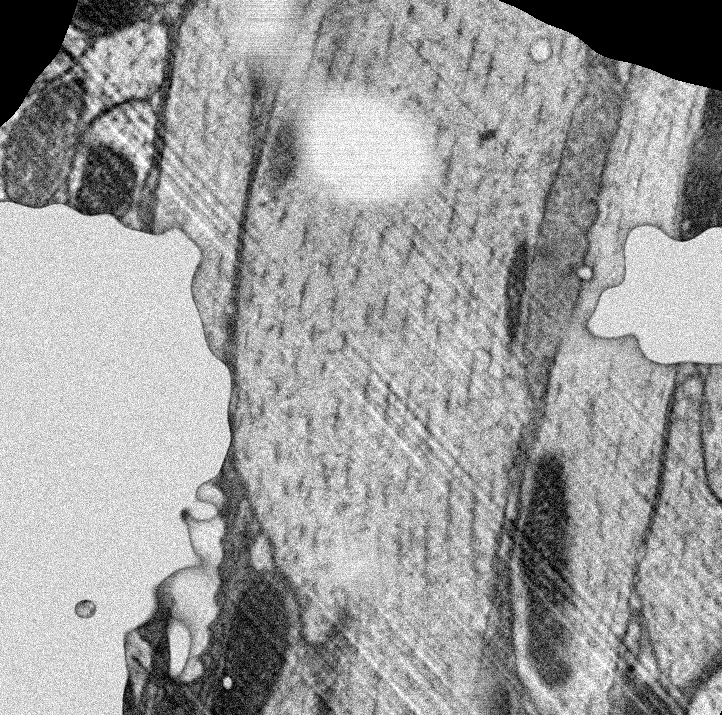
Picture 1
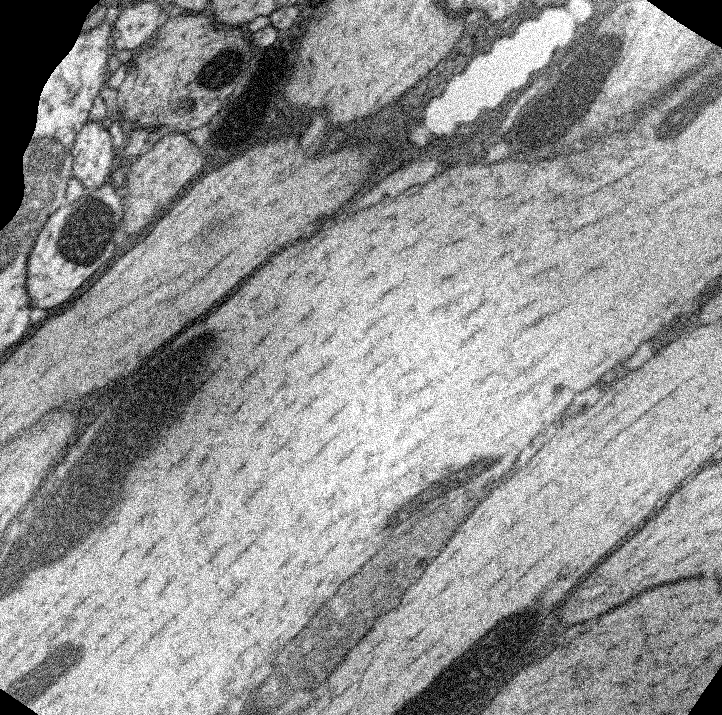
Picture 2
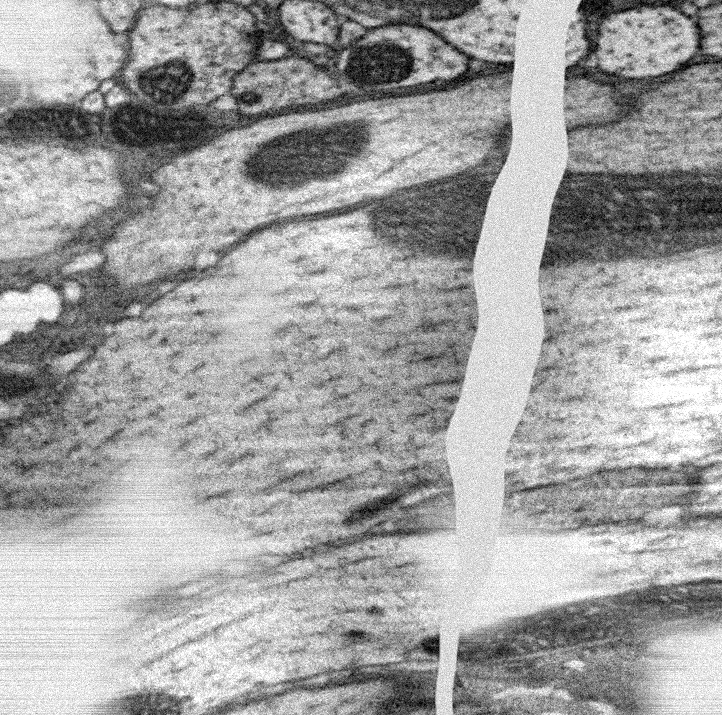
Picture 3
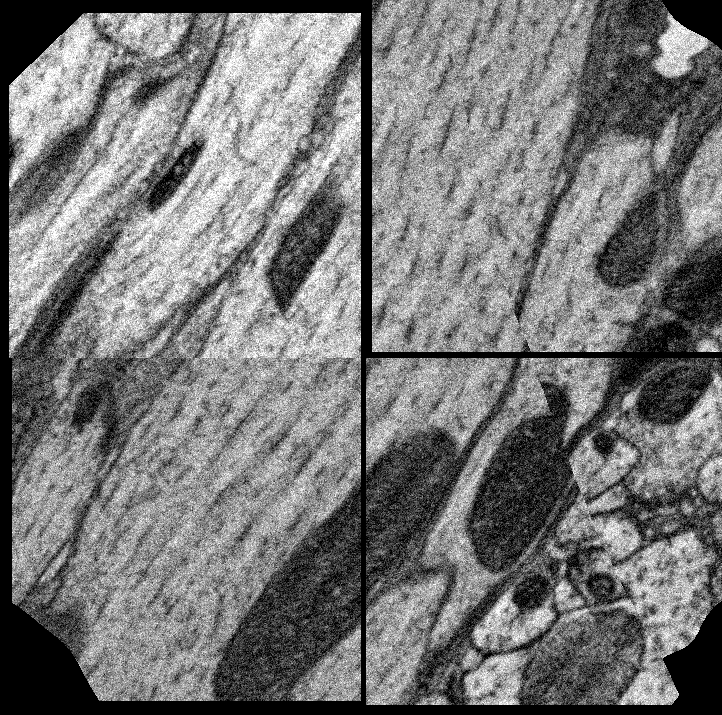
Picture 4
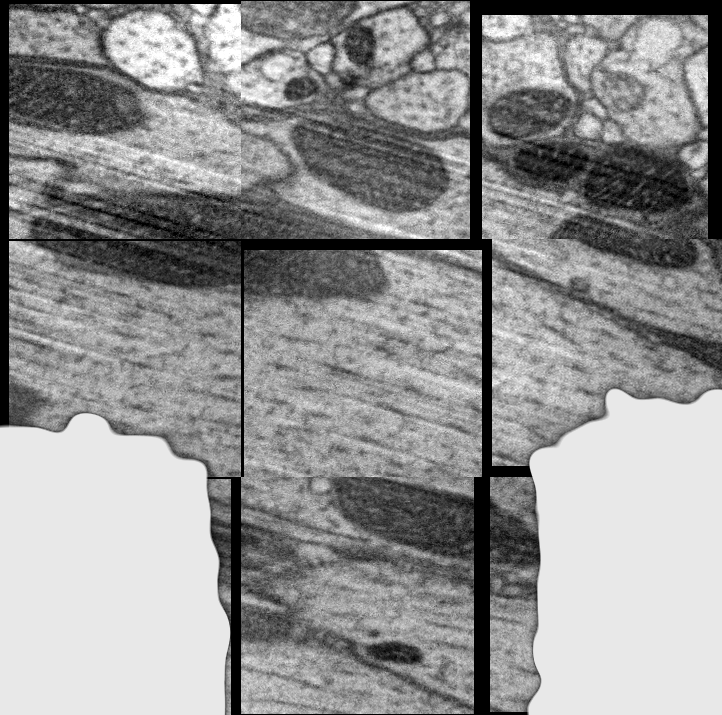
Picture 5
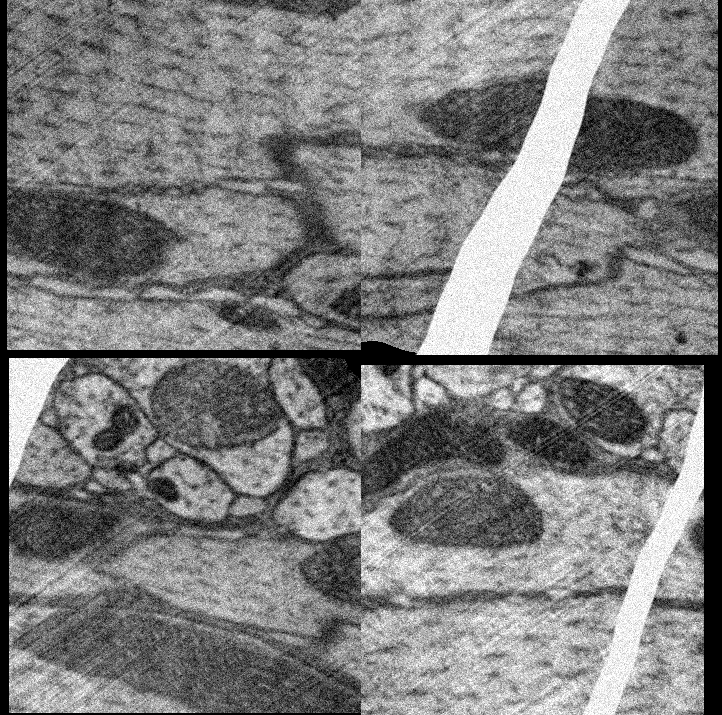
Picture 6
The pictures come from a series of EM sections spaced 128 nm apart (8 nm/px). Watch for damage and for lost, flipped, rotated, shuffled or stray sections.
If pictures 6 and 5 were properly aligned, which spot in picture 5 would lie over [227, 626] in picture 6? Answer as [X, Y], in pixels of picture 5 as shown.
[211, 204]

